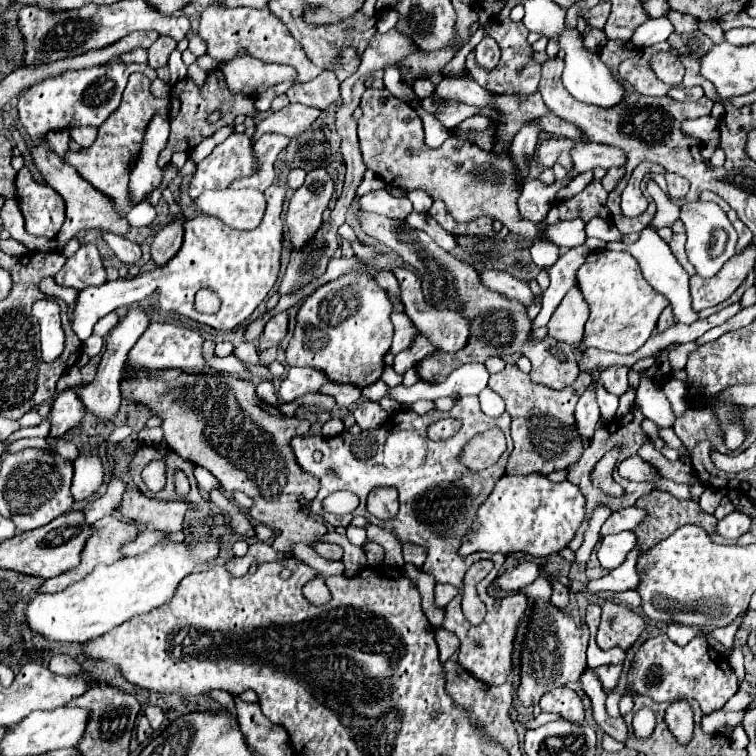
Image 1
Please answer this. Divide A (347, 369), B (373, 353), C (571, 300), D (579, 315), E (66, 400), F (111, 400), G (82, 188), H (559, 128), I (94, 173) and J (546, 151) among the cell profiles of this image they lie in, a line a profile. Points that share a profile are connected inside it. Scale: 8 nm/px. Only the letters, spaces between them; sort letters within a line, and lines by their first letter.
A B
C D
E
F
G
H
I
J

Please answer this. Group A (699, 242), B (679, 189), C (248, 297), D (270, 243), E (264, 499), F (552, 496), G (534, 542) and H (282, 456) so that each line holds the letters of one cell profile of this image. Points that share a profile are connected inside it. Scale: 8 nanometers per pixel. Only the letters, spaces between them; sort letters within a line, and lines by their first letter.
A
B
C D
E H
F G

